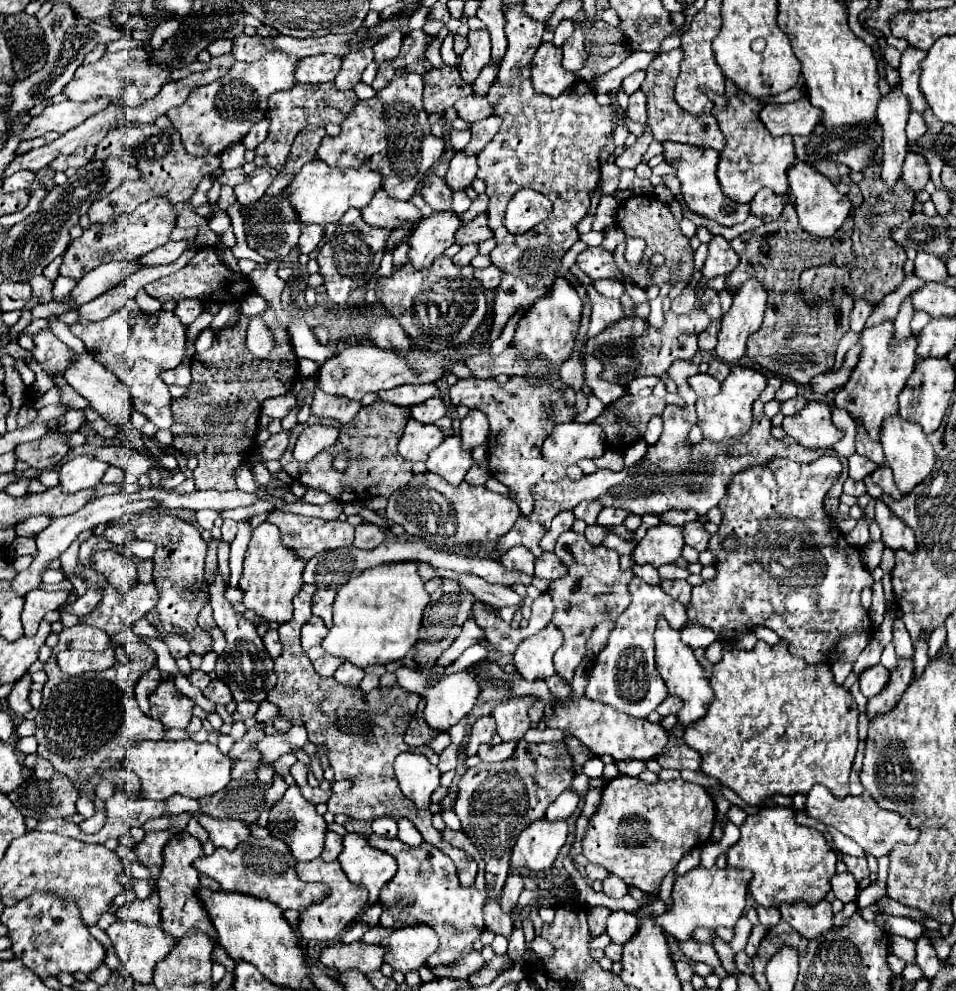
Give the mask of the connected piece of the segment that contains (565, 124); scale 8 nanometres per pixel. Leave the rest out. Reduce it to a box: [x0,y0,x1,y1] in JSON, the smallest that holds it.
[478,3,616,341]

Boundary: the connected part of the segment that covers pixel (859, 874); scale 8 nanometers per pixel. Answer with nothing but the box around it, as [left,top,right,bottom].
[844,857,870,879]

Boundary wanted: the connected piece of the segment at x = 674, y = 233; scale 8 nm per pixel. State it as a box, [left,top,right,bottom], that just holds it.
[614,195,694,287]

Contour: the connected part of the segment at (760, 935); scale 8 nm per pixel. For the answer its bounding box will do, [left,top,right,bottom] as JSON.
[745,924,768,958]

